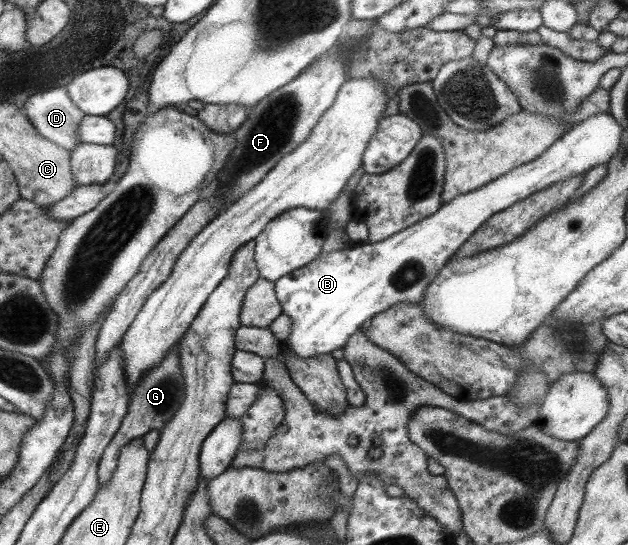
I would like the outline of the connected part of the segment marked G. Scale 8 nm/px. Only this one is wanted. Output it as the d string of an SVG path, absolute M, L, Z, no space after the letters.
M175 342L151 369L144 371L138 377L136 386L132 389L132 394L128 399L128 406L120 426L105 446L100 457L96 471L98 487L108 483L109 478L113 475L121 447L131 440L140 439L151 429L160 430L165 427L166 422L174 416L174 413L177 413L184 389L180 357L178 356L179 348L179 342Z

